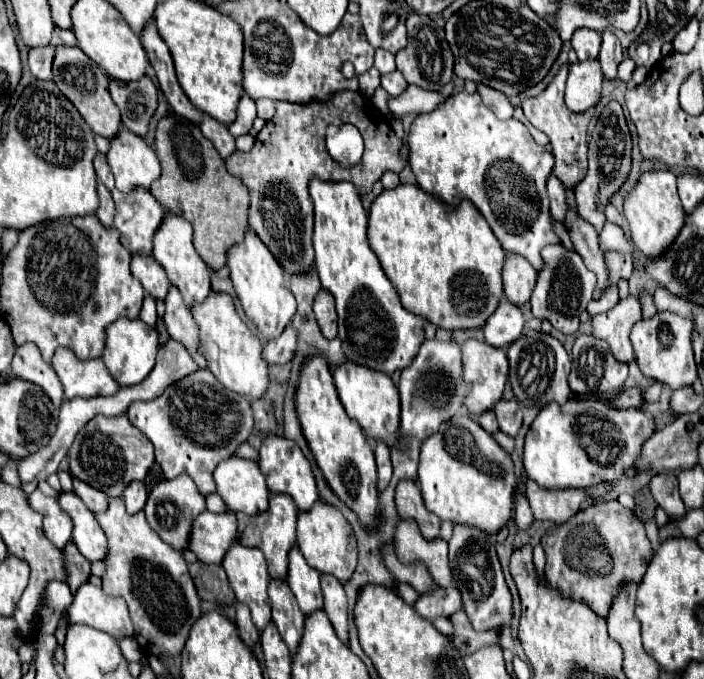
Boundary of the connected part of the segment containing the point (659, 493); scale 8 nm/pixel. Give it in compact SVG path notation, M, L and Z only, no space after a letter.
M657 476L651 480L651 494L655 502L669 514L669 518L679 520L685 516L685 504L679 496L679 484L673 476Z

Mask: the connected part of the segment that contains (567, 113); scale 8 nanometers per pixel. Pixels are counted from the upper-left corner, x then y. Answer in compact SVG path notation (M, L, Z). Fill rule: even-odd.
M567 66L559 70L555 80L547 86L547 90L541 96L523 102L523 112L533 126L539 126L539 130L543 130L549 136L553 146L553 156L555 156L553 174L561 180L565 188L573 190L575 182L579 182L587 172L587 126L593 116L593 110L587 110L583 114L573 114L571 110L567 110L563 100L565 80L567 80Z

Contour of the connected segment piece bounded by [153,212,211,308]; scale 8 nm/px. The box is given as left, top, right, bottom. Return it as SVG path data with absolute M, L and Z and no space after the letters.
M167 212L161 228L155 234L155 242L153 242L153 258L161 264L161 268L165 270L165 274L169 276L171 284L181 292L183 302L187 308L191 308L193 304L201 304L209 292L211 292L211 284L209 284L209 268L207 264L199 258L195 246L193 246L193 230L187 224L187 220Z

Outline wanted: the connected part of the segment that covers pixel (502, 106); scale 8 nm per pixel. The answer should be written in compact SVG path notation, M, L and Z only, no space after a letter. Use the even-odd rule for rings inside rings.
M479 84L477 92L481 94L485 106L491 108L501 120L507 120L507 118L513 116L513 106L511 106L511 102L509 102L509 98L505 94L499 94L497 90L493 90L489 86L483 86L483 84Z

